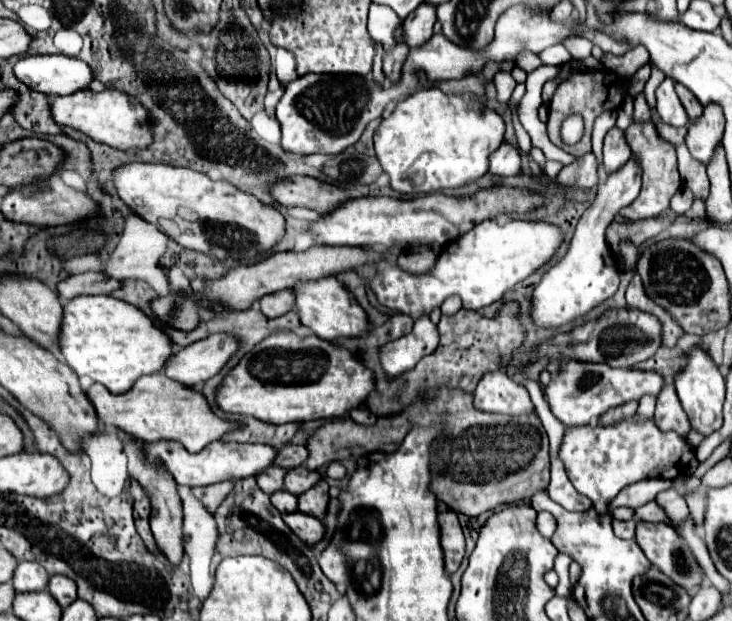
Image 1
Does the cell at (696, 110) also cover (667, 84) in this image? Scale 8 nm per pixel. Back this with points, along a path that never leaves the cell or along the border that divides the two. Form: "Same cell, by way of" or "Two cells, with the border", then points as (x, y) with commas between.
Two cells, with the border (675, 82), (675, 90), (678, 94), (680, 103), (682, 103), (682, 105), (684, 106), (687, 116), (689, 117), (689, 124)

